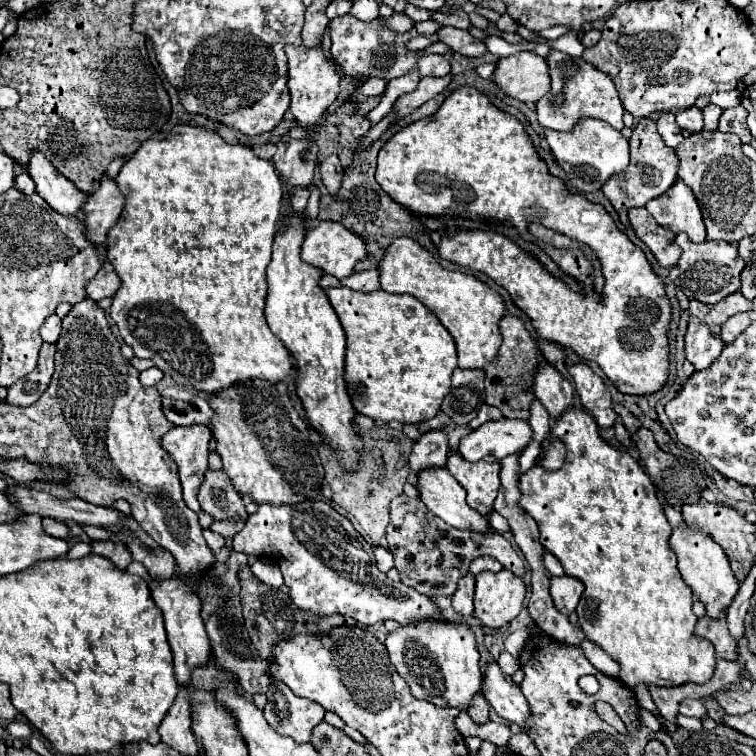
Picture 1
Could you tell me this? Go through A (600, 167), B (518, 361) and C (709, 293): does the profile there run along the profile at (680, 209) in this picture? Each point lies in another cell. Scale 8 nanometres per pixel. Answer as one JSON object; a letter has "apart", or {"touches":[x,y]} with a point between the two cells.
{"A":"apart","B":"apart","C":{"touches":[689,238]}}

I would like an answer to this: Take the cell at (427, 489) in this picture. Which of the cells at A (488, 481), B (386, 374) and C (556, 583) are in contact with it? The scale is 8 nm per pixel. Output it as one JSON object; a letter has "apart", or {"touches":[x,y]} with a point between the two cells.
{"A":{"touches":[465,492]},"B":"apart","C":"apart"}

